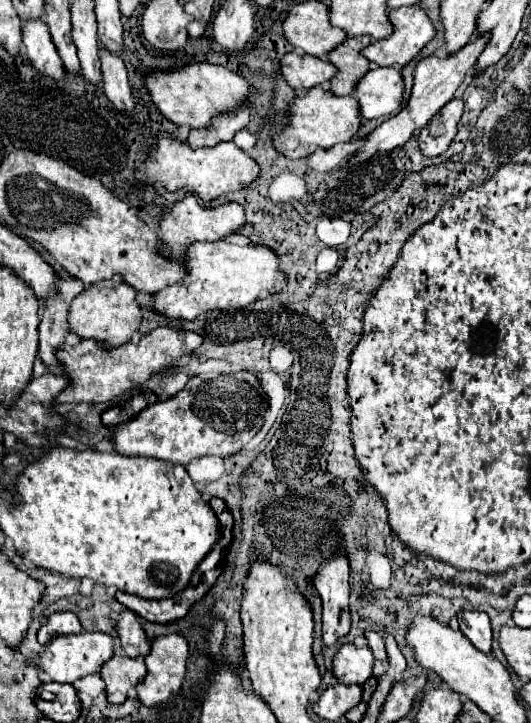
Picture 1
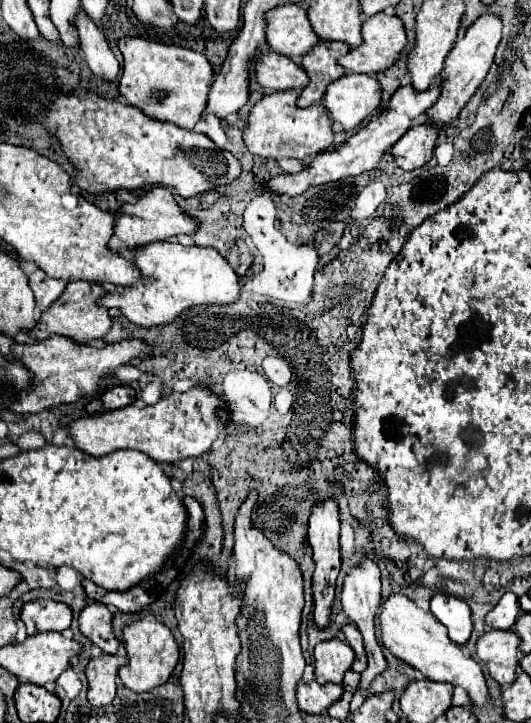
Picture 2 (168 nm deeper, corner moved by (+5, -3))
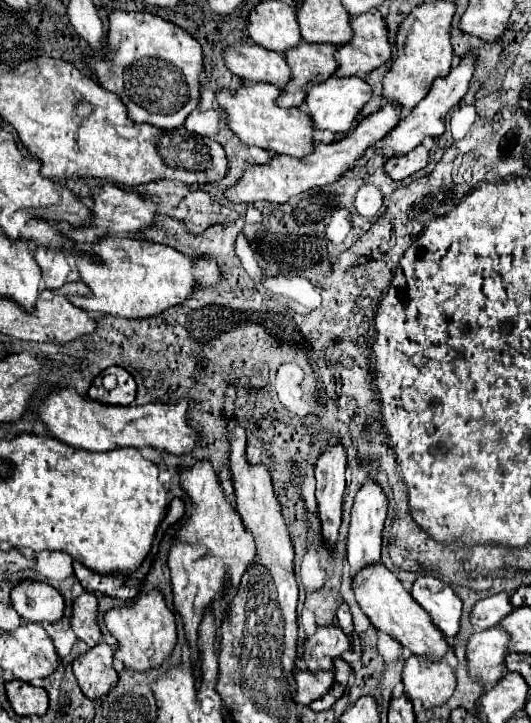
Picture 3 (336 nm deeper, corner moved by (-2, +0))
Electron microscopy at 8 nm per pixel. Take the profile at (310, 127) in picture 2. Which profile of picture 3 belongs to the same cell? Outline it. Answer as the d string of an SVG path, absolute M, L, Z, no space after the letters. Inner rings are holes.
M244 83L238 91L220 91L218 103L226 109L226 119L230 129L240 137L244 145L254 145L270 149L274 153L284 153L292 157L306 157L314 153L314 123L310 115L298 107L282 109L276 105L276 99L282 95L282 89L270 83Z

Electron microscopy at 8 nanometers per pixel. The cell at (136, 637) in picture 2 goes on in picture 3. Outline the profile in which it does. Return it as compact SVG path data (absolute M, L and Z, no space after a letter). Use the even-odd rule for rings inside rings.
M150 591L148 595L142 595L132 607L120 607L108 611L104 623L120 645L114 657L134 671L150 671L160 667L170 657L178 641L174 613L166 607L158 591Z

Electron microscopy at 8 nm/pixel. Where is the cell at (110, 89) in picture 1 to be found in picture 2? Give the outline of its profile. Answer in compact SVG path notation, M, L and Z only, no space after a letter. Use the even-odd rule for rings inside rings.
M83 10L77 12L75 28L79 32L79 48L93 74L105 80L113 80L119 72L119 62L113 56L103 30L87 14L83 14Z

